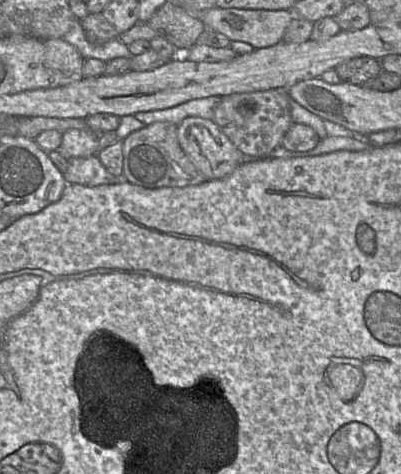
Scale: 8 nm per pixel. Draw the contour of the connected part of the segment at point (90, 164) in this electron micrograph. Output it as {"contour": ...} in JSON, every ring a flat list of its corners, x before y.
{"contour":[[95,155,68,159,68,166,62,174,67,184,97,186,122,181,122,178,109,173]]}

